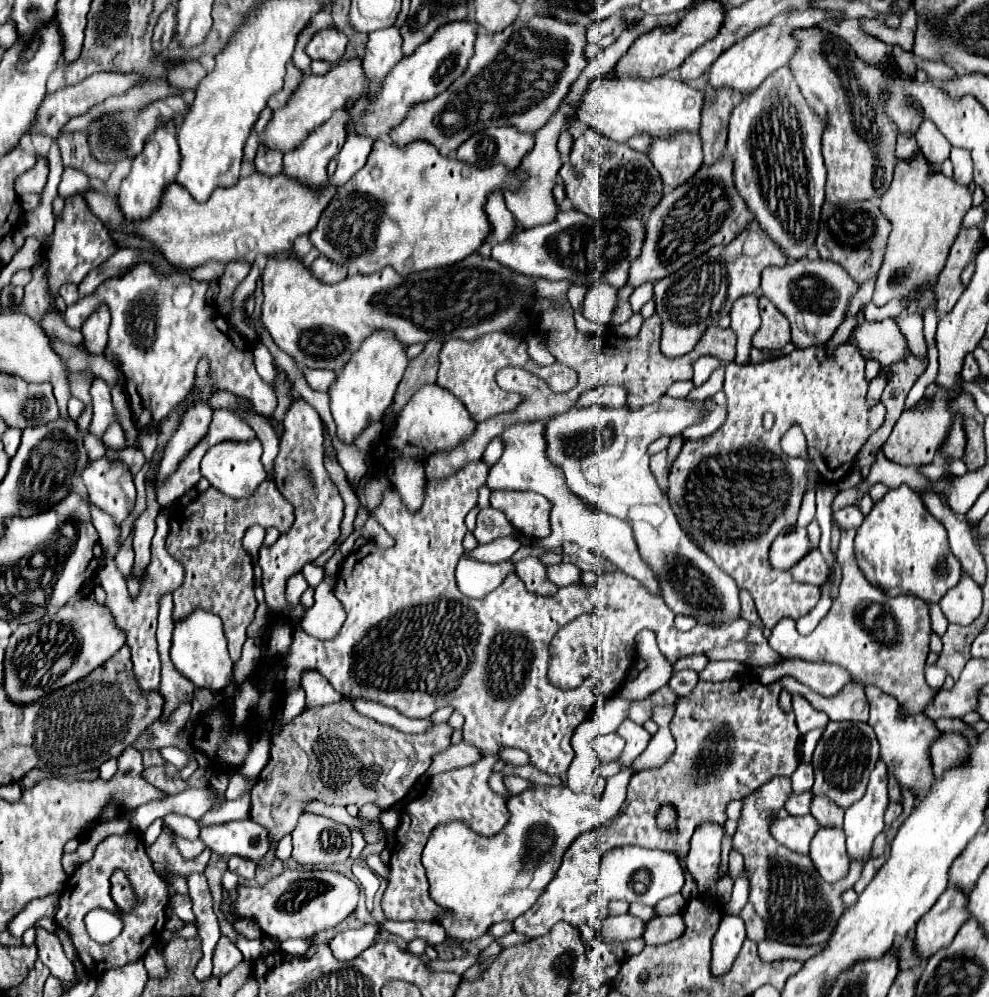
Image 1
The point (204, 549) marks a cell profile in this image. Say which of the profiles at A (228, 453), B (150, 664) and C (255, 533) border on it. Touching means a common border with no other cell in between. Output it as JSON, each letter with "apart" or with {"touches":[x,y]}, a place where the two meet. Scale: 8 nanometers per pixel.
{"A":{"touches":[237,497]},"B":{"touches":[173,556]},"C":{"touches":[244,535]}}

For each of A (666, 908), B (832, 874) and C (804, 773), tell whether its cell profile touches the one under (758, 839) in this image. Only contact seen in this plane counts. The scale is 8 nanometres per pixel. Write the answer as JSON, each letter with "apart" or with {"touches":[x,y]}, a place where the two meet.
{"A":"apart","B":{"touches":[821,875]},"C":{"touches":[791,784]}}

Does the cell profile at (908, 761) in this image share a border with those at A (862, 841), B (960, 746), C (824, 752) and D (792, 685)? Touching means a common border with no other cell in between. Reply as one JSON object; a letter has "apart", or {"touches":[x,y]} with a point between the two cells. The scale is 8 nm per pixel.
{"A":{"touches":[885,765]},"B":{"touches":[928,756]},"C":{"touches":[876,738]},"D":{"touches":[868,703]}}

